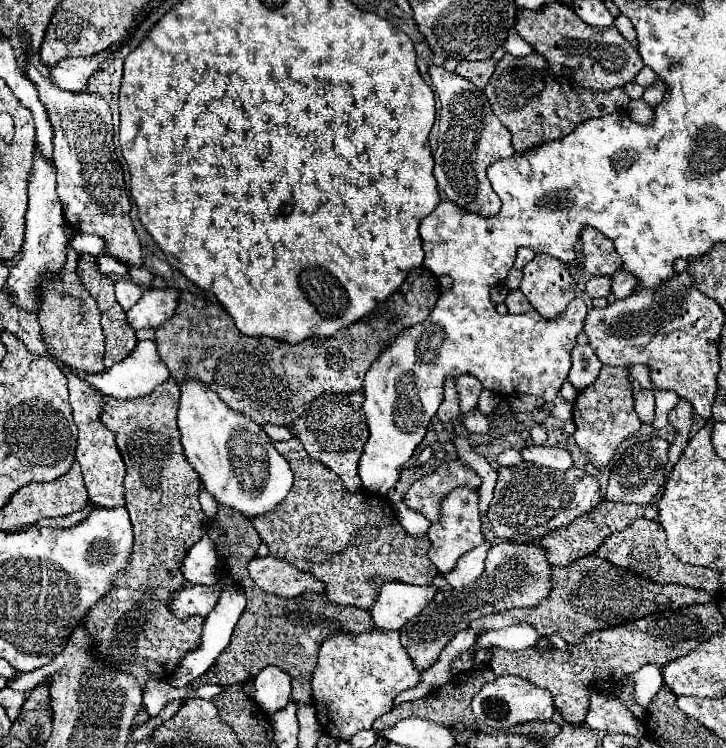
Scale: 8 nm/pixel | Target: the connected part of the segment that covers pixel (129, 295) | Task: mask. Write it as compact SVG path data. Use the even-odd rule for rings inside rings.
M121 279L121 281L115 283L115 297L117 297L117 301L121 303L121 307L125 311L131 309L137 303L137 299L141 297L141 293L143 293L143 289L137 283L133 283L133 281Z

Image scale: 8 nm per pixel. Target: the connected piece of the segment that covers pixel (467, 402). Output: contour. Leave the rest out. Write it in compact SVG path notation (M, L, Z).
M463 375L457 379L457 393L459 393L459 405L463 413L477 409L479 393L483 391L483 383L473 375Z

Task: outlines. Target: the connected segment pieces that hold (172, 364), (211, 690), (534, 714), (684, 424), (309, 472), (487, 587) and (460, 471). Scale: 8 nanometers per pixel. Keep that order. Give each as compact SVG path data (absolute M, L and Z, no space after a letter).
M417 267L391 299L379 303L369 317L341 329L337 337L311 337L299 345L289 345L269 337L247 337L235 327L221 305L203 301L191 293L181 293L175 315L157 329L155 343L161 361L177 383L185 379L203 381L233 411L245 413L257 425L273 423L289 427L309 413L309 405L321 393L361 391L363 377L379 353L401 331L425 321L439 295L437 277L429 269Z
M151 679L143 689L143 705L147 709L147 713L153 717L167 703L175 699L213 699L221 691L223 691L221 685L203 685L198 689L192 689L191 687L177 689L167 684L165 680Z
M497 677L493 683L487 683L471 701L473 707L473 715L477 717L477 721L497 729L497 731L507 731L515 725L523 725L523 723L531 723L531 721L553 721L553 713L555 713L555 705L551 699L551 693L529 683L527 679L521 677Z
M681 399L677 403L677 407L671 409L671 413L669 413L669 425L675 429L675 439L669 447L669 463L665 465L665 477L669 477L673 465L681 459L681 453L687 447L691 423L693 423L693 407L689 405L689 401Z
M297 437L273 445L287 459L295 473L295 483L293 489L289 491L289 497L275 511L253 519L253 525L259 531L261 541L265 541L273 557L289 561L295 569L301 569L303 573L311 573L313 577L317 577L325 585L325 595L329 597L331 603L353 605L361 609L373 607L373 601L381 591L381 585L389 581L403 581L413 585L433 583L433 577L439 571L429 561L427 555L429 539L425 535L423 537L407 535L401 523L397 521L393 509L379 495L373 495L369 491L349 493L343 487L341 477L337 477L331 469L325 469L319 461L313 461L309 453L305 453L305 447L301 447L301 441L297 441Z
M507 541L493 545L487 553L483 575L463 589L441 589L427 609L423 609L405 627L401 627L401 645L407 649L417 669L429 669L437 661L441 649L455 637L455 633L469 627L469 621L493 613L503 613L515 607L541 605L541 601L545 601L545 597L549 597L551 593L551 569L553 567L545 557L545 549L541 549L539 545Z
M451 461L415 481L407 491L403 503L409 509L415 509L423 517L427 517L431 523L437 523L441 515L441 501L447 493L457 487L479 489L479 485L481 477L473 469L461 465L459 461Z

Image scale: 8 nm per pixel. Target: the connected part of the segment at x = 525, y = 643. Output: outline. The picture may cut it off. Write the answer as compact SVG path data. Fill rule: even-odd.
M521 623L507 627L507 629L481 633L471 649L499 647L499 649L518 651L534 646L539 639L540 636L530 625Z

